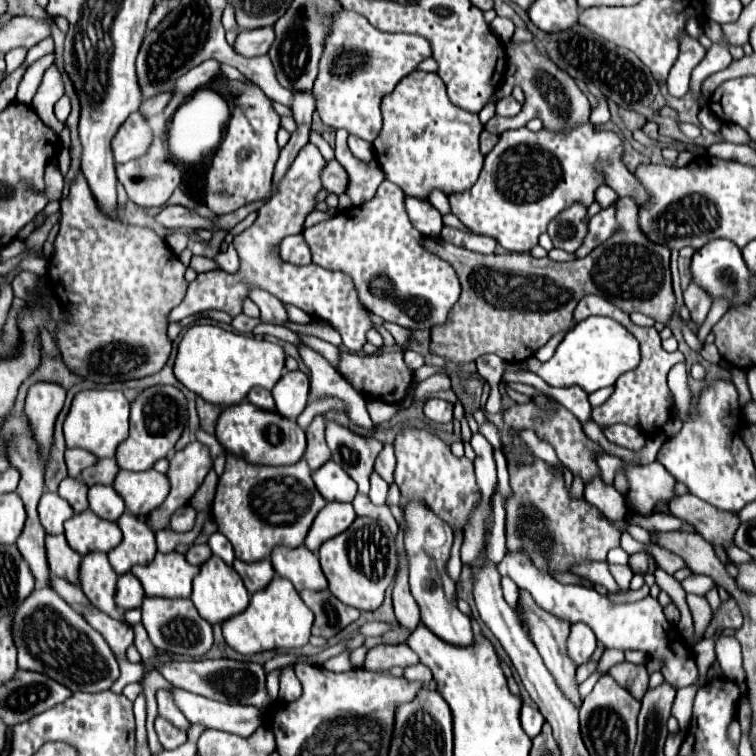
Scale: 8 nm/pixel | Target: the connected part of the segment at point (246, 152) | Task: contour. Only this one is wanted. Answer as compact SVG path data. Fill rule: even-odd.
M251 80L243 82L241 94L233 100L225 138L207 170L205 202L209 210L213 210L213 214L229 214L249 202L263 200L267 192L271 192L273 166L279 158L279 146L275 140L279 128L281 120L273 110L273 102L257 84L253 84Z

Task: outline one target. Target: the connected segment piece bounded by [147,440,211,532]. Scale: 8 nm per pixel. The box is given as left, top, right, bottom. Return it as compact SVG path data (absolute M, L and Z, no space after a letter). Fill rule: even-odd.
M189 442L183 450L175 452L169 460L167 478L171 484L169 496L165 502L147 516L147 524L153 532L169 528L169 520L175 510L189 504L193 494L203 484L207 472L211 470L211 456L209 450L201 442Z

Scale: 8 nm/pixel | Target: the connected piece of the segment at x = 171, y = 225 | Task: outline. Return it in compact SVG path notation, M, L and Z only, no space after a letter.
M165 206L157 216L155 220L169 228L169 230L175 230L175 228L193 228L193 230L199 230L199 228L211 228L213 222L197 216L195 212L183 208L183 206Z

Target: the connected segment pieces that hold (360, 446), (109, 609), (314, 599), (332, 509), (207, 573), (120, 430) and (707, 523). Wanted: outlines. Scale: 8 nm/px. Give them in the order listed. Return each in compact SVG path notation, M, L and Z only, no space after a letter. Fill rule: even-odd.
M327 422L325 436L333 454L331 458L357 482L361 494L369 494L369 476L383 444L375 438L357 436L335 422Z
M91 552L83 556L79 568L79 584L83 594L89 598L91 604L95 604L95 608L107 612L113 618L123 620L123 610L119 610L113 602L115 582L117 582L117 574L109 564L107 554Z
M303 590L299 594L301 594L303 602L315 614L313 636L323 636L323 638L329 640L335 634L339 634L345 626L359 620L359 610L351 608L351 606L345 606L329 590L321 590L321 592Z
M329 502L313 520L313 526L305 538L305 546L311 552L317 552L323 542L329 538L341 534L345 528L351 526L355 520L355 510L351 504L339 504L339 502Z
M211 556L207 560L207 564L201 566L199 576L195 576L195 580L193 580L191 602L195 604L199 616L205 618L209 624L223 624L225 620L237 616L239 612L243 612L249 606L249 592L243 586L241 576L231 566L223 564L223 560L219 560L219 556Z
M81 390L75 394L71 410L63 422L67 448L83 448L97 458L111 458L117 446L127 440L129 402L119 390Z
M683 494L671 498L669 512L685 518L689 524L697 528L697 532L711 544L721 544L723 548L733 542L735 528L739 524L737 514L733 512L719 512L717 508L711 508L711 504L699 500L697 496Z

